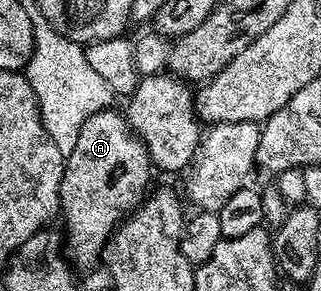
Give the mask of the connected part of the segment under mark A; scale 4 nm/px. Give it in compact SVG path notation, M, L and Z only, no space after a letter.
M102 109L87 119L80 129L76 147L62 166L58 192L60 217L66 220L69 260L79 270L97 261L99 264L114 230L146 200L151 188L152 162L148 151L130 128L125 112L118 110L117 113L115 109Z

